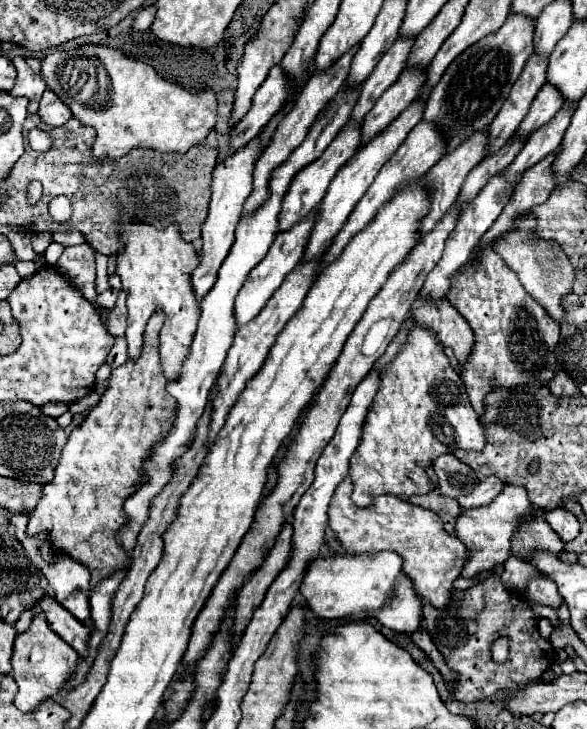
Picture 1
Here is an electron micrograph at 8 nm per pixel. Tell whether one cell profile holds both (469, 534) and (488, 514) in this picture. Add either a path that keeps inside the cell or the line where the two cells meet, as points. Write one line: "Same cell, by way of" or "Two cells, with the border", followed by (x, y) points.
Same cell, by way of (479, 527)

